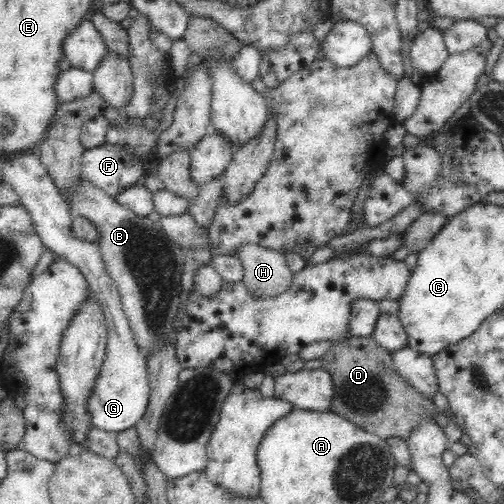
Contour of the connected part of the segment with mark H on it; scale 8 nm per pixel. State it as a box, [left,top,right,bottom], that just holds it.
[236,244,294,296]

